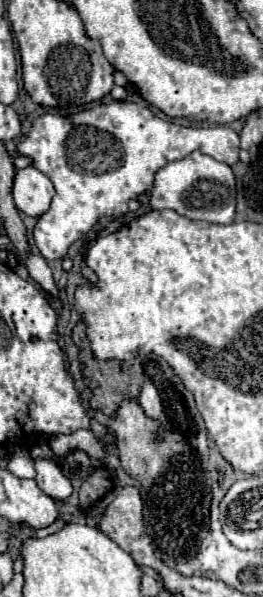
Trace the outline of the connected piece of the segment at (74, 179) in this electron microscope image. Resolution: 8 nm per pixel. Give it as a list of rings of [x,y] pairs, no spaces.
[[[134,102],[100,104],[96,108],[72,114],[70,118],[56,116],[56,114],[40,116],[32,124],[32,130],[18,144],[18,152],[22,156],[30,156],[34,160],[34,168],[44,172],[52,180],[56,190],[50,210],[38,218],[38,224],[34,228],[34,240],[40,254],[46,260],[62,260],[70,244],[82,238],[98,222],[100,216],[120,216],[128,212],[128,200],[148,192],[152,188],[154,174],[168,162],[180,160],[190,152],[200,150],[202,154],[208,154],[220,162],[226,162],[228,166],[234,166],[238,162],[238,152],[240,152],[238,144],[240,138],[230,126],[192,128],[192,126],[174,124],[156,116],[148,106],[134,104]]]

